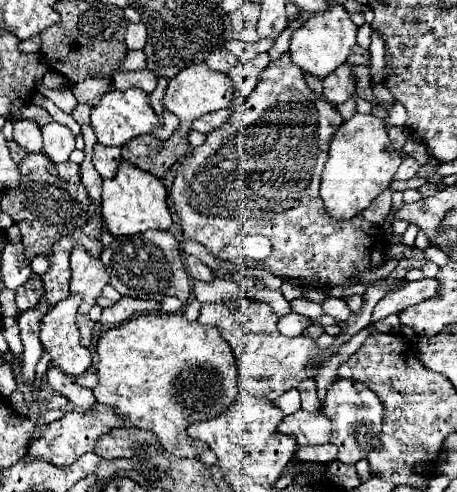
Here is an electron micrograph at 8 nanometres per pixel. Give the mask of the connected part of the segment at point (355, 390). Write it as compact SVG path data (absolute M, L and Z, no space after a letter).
M337 378L327 388L327 398L321 410L329 416L333 430L331 430L331 444L339 448L337 460L343 464L355 464L359 458L367 456L369 450L377 448L379 434L381 434L381 422L383 422L383 404L379 402L377 394L371 392L365 384L349 380L349 378Z

